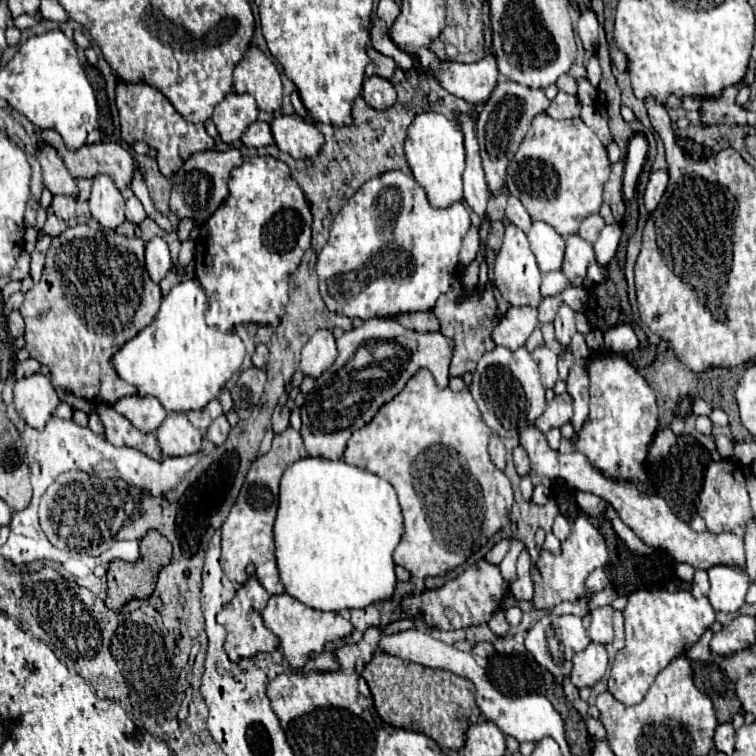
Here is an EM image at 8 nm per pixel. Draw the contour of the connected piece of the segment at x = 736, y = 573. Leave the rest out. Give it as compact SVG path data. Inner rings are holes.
M714 565L708 569L710 593L708 599L716 611L736 613L744 605L750 579L746 569L730 565Z

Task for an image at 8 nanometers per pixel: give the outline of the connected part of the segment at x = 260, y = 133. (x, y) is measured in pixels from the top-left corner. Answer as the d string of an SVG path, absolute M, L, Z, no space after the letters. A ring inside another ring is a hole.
M262 121L252 123L252 125L244 131L244 135L242 135L242 143L244 143L246 147L264 147L264 145L274 143L272 133L270 133L270 125L268 125L268 123L262 123Z

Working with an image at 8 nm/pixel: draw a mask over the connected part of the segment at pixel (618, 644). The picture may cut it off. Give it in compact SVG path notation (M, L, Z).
M616 611L614 613L614 639L612 646L615 646L615 649L621 649L624 646L625 642L625 633L624 633L624 623L622 623L622 613Z

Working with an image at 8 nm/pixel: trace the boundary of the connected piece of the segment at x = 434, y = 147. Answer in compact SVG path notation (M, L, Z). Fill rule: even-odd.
M420 113L414 117L408 139L404 145L408 167L412 169L414 179L426 191L428 203L432 207L450 207L454 203L462 203L462 173L466 165L466 149L462 133L440 113Z

